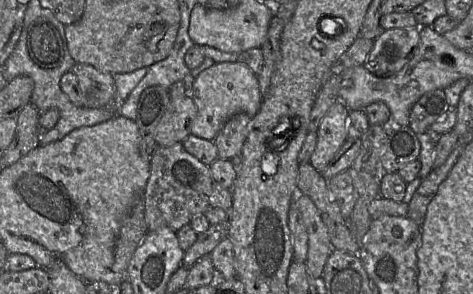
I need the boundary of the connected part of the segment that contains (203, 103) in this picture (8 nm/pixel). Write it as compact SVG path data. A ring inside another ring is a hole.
M241 62L215 63L205 69L194 78L190 96L197 108L190 134L210 141L234 115L246 113L255 116L263 99L257 74Z

